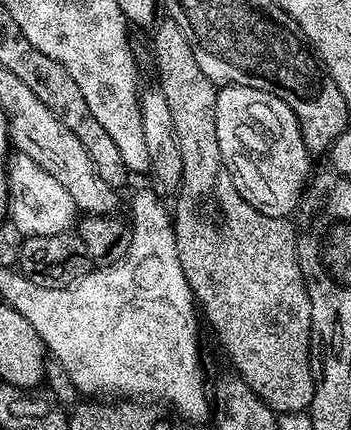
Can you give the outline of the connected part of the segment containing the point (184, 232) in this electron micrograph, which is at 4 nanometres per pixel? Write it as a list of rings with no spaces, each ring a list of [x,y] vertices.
[[[163,19],[157,22],[154,33],[154,65],[162,76],[160,88],[164,99],[168,99],[168,111],[172,111],[172,127],[176,131],[176,143],[180,147],[180,159],[182,160],[182,184],[177,186],[178,202],[172,205],[172,216],[174,218],[174,234],[176,235],[176,251],[180,255],[180,267],[184,267],[184,279],[188,287],[194,292],[195,302],[200,306],[201,316],[210,323],[211,327],[218,332],[218,341],[226,345],[226,353],[234,364],[233,372],[241,377],[246,384],[275,413],[302,412],[305,413],[312,403],[312,391],[314,390],[314,372],[310,369],[310,328],[312,327],[312,303],[308,299],[308,291],[304,283],[304,275],[300,271],[298,262],[298,241],[296,233],[294,237],[293,220],[284,217],[273,217],[264,215],[252,203],[245,201],[236,191],[234,179],[229,168],[224,167],[220,155],[220,143],[216,139],[216,99],[218,89],[214,82],[200,71],[200,63],[196,63],[196,55],[192,55],[192,47],[188,39],[184,39],[184,31],[174,21]]]

